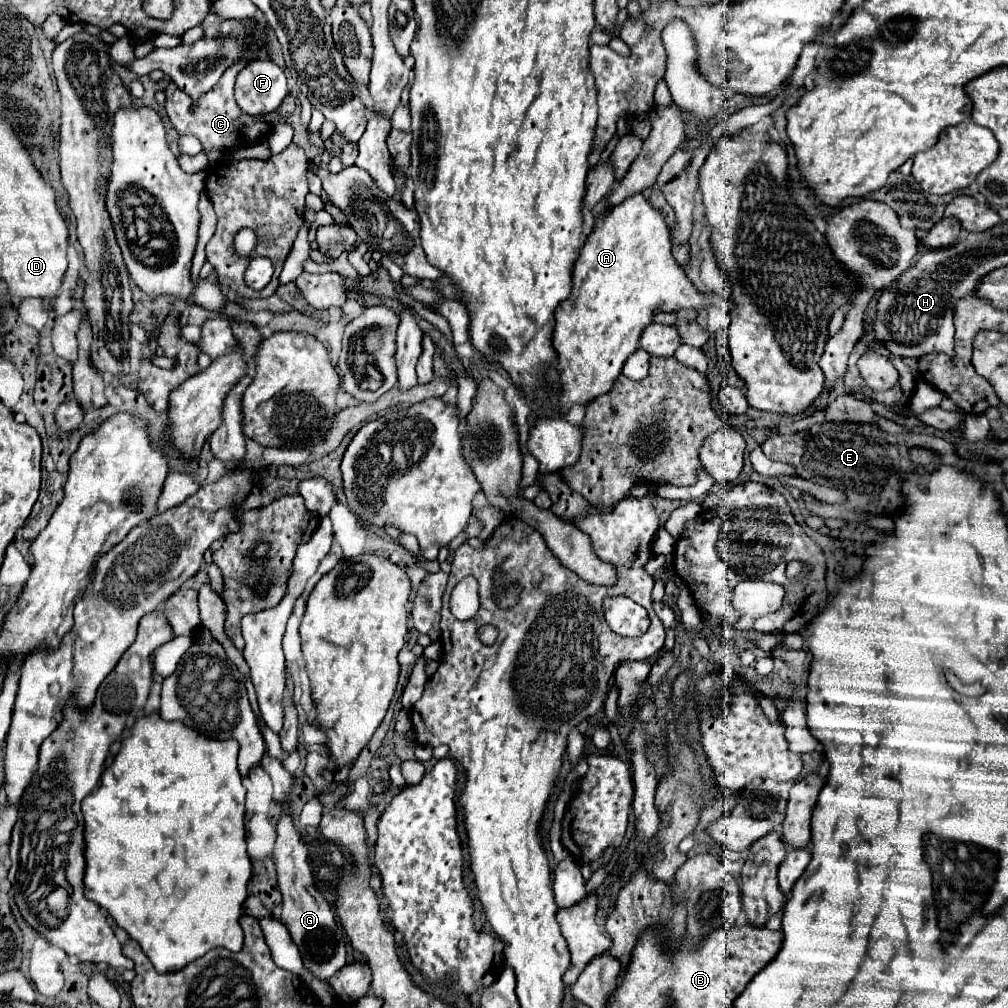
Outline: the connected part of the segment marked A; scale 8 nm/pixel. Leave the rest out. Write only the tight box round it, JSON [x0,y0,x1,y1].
[552,193,730,413]

